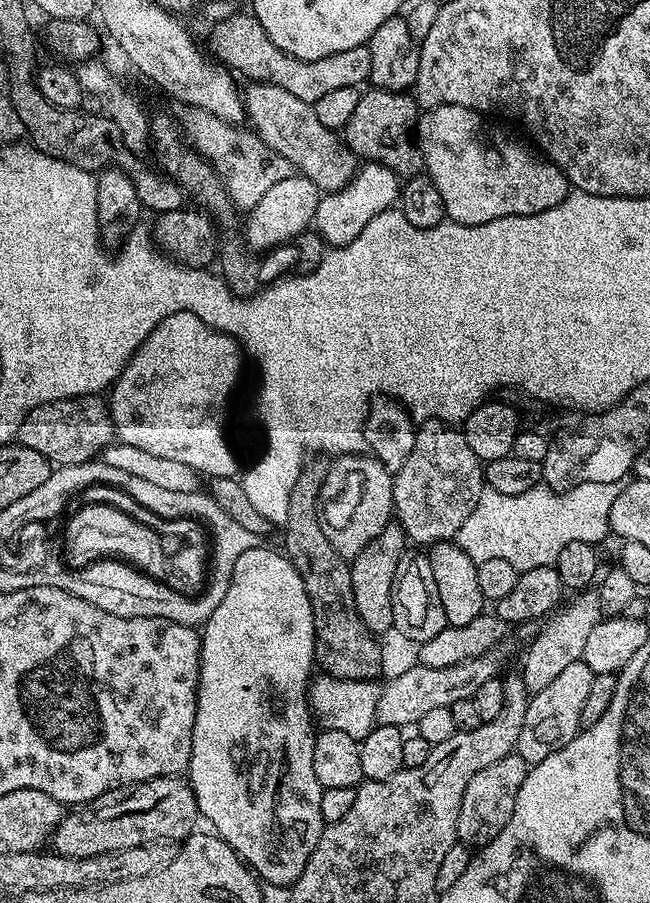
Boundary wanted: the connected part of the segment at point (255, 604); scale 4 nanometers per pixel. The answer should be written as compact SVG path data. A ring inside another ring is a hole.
M266 546L247 550L234 565L233 576L230 578L230 588L226 593L226 598L222 599L218 608L214 610L214 614L211 614L210 618L202 625L200 685L196 691L192 753L190 754L186 779L194 790L194 798L198 802L200 816L212 823L211 831L219 836L221 840L226 841L265 885L292 885L302 874L310 854L314 854L314 846L318 846L318 838L326 827L322 818L322 794L324 789L321 788L318 778L314 778L314 742L316 738L314 735L313 711L310 707L310 681L314 676L315 664L314 610L310 606L310 598L306 594L303 574L288 561L287 555L283 551L277 550L275 552L274 549L266 548Z

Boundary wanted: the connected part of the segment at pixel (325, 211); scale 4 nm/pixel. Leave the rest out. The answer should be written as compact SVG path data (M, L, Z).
M372 161L363 163L345 187L321 195L318 210L315 211L315 218L312 223L316 234L320 235L325 245L329 247L341 248L344 245L349 245L365 229L368 222L372 221L379 213L391 209L397 203L401 187L400 178L388 167Z

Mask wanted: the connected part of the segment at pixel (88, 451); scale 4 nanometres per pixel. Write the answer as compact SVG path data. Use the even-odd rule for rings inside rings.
M99 395L75 396L73 400L55 400L46 402L42 406L34 406L34 410L30 410L30 414L26 414L26 418L22 418L22 426L18 426L16 440L30 450L38 450L38 454L42 454L54 466L81 464L87 460L95 460L114 440L112 417L107 403L100 399Z

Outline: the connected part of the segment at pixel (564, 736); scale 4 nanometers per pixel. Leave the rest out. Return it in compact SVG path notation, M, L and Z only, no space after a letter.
M583 659L570 662L546 690L538 690L531 693L526 718L522 722L522 734L518 734L515 755L521 756L528 765L542 762L542 758L550 758L562 746L566 746L574 737L582 731L580 719L582 718L582 705L590 691L590 685L594 682L596 673L586 666Z

